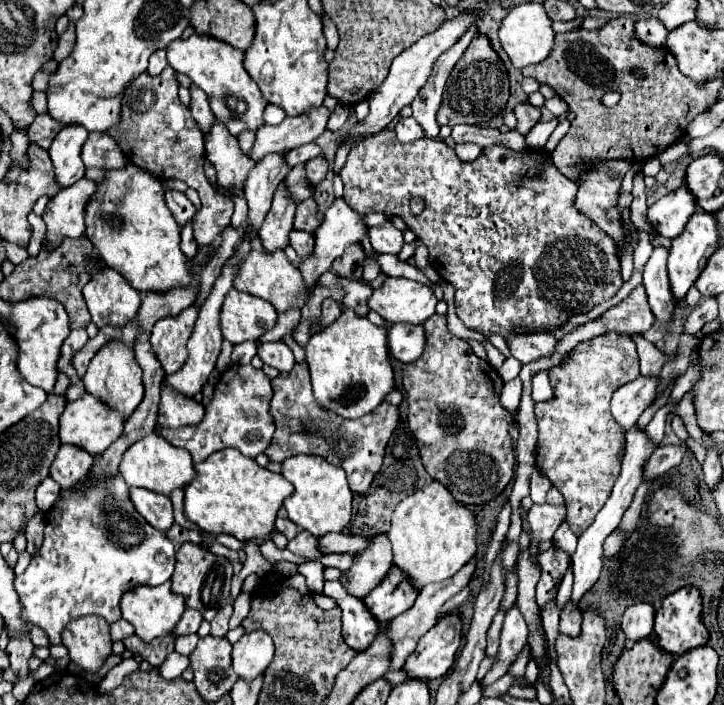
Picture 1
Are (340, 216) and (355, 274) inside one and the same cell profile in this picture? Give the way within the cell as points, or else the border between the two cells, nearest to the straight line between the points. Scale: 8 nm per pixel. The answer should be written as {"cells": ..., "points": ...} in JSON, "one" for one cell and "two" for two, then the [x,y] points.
{"cells":"two","points":[[330,271],[334,261],[344,254],[347,246],[361,243]]}

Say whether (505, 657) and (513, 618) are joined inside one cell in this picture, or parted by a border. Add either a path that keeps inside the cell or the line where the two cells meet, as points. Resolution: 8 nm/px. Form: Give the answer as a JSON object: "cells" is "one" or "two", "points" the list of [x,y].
{"cells":"one","points":[[505,651]]}

